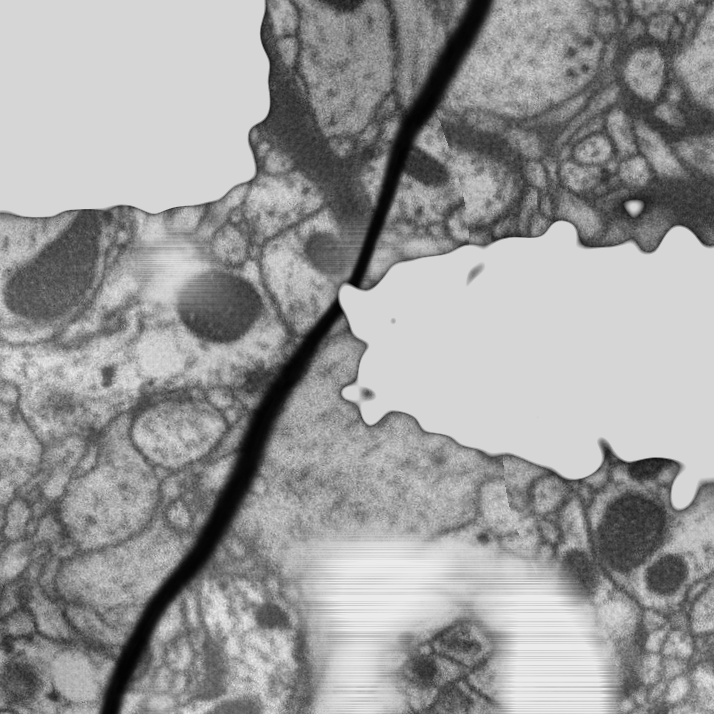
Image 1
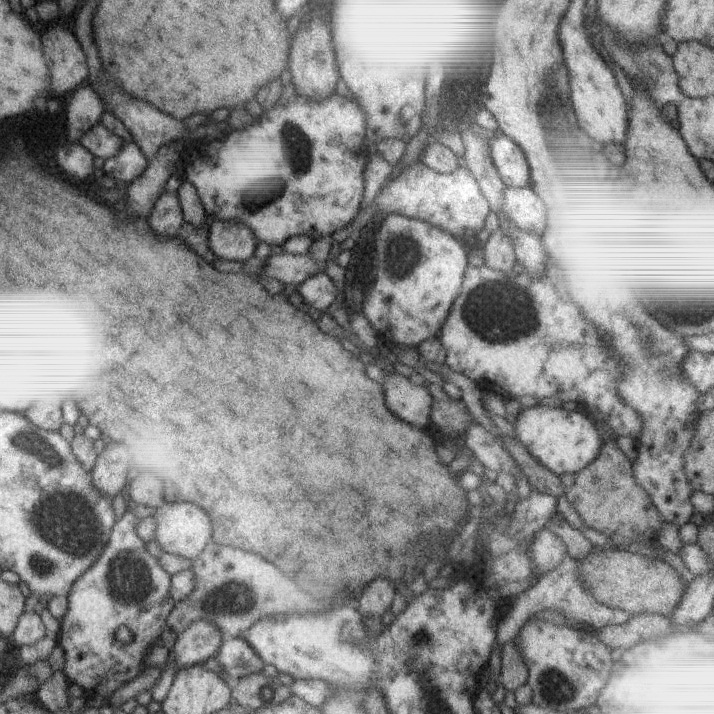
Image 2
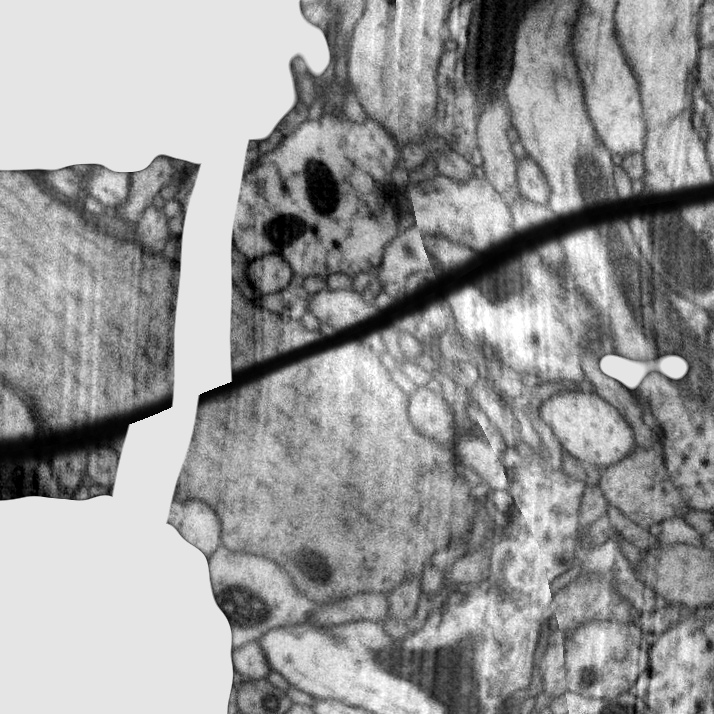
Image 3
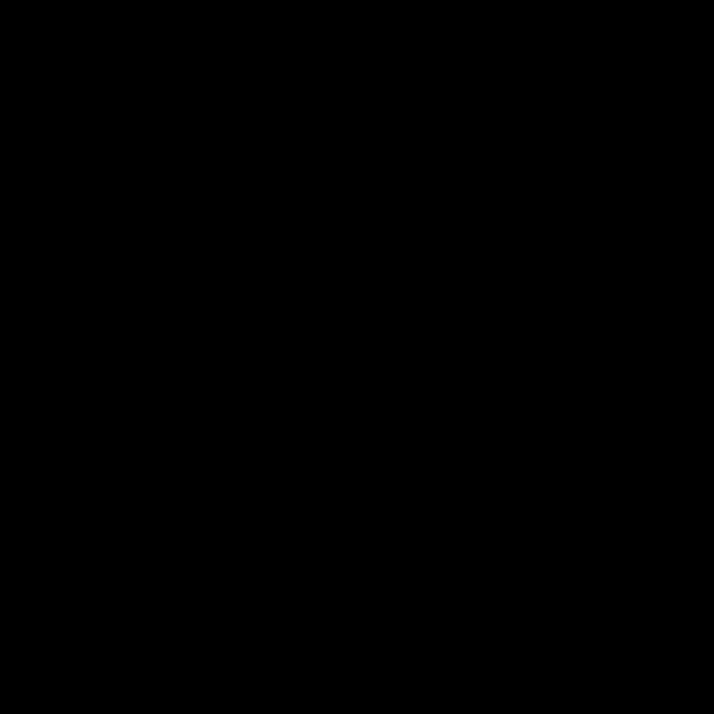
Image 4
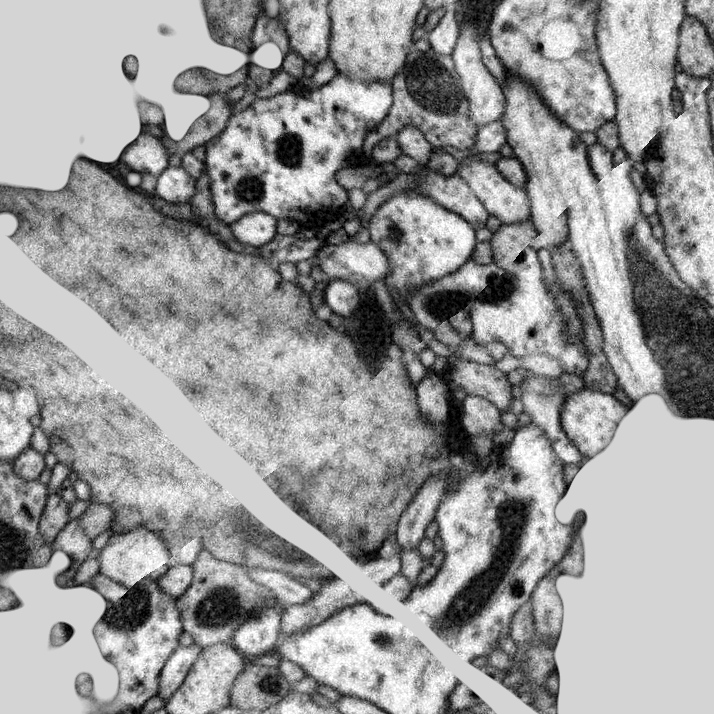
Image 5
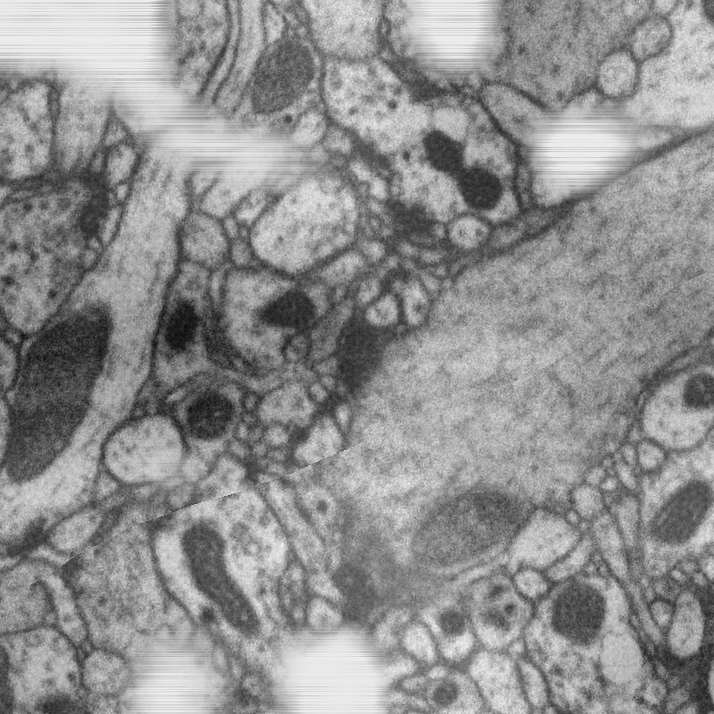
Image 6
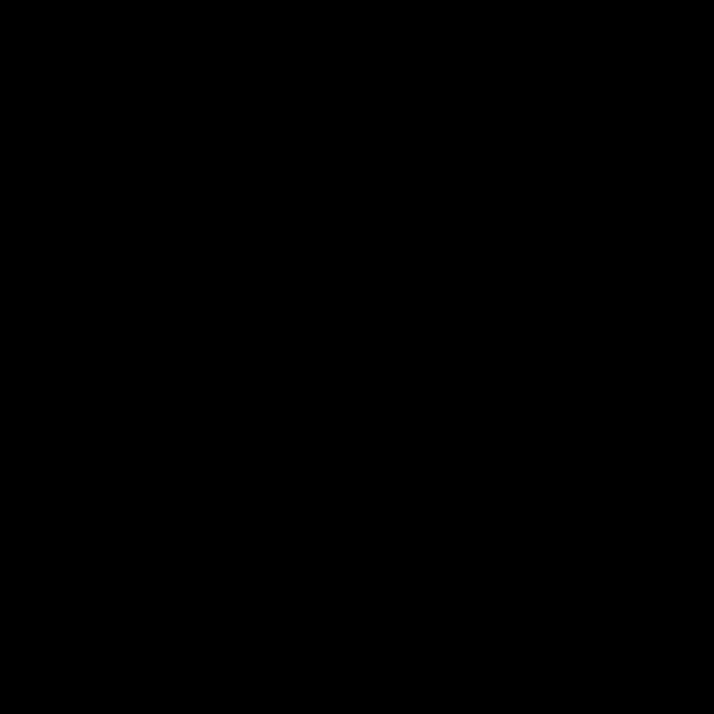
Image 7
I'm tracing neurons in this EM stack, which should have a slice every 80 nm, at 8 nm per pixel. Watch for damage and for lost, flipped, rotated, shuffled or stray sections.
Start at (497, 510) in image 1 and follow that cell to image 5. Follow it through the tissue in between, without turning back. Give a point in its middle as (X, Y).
(139, 558)

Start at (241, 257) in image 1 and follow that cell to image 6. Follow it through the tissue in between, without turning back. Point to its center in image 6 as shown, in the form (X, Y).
(204, 241)

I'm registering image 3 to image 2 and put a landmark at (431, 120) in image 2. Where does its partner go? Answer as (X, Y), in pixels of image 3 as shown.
(450, 128)

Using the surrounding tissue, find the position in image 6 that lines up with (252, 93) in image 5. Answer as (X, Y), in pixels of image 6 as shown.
(470, 88)

